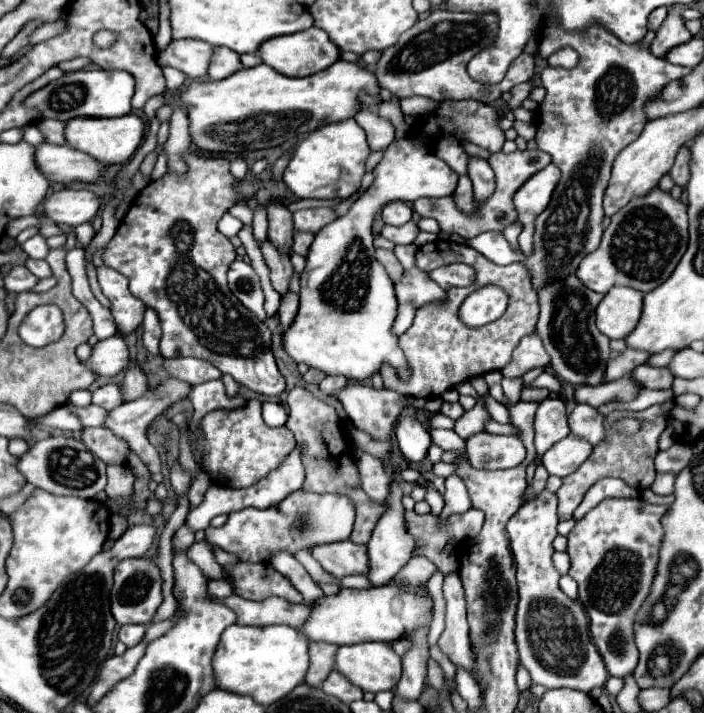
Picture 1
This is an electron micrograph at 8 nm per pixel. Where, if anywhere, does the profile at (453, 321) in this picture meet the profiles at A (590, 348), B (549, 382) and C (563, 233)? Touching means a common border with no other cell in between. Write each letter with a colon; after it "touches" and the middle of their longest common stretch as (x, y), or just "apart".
A: touches (539, 311)
B: apart
C: touches (505, 264)

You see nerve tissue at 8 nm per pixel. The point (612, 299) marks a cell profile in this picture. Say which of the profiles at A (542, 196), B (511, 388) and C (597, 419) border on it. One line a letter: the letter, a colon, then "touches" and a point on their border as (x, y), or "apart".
A: apart
B: apart
C: apart

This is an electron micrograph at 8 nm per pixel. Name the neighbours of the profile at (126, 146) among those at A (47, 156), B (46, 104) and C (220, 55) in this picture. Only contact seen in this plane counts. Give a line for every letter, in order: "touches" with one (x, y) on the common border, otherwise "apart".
A: touches (86, 153)
B: touches (99, 117)
C: apart

